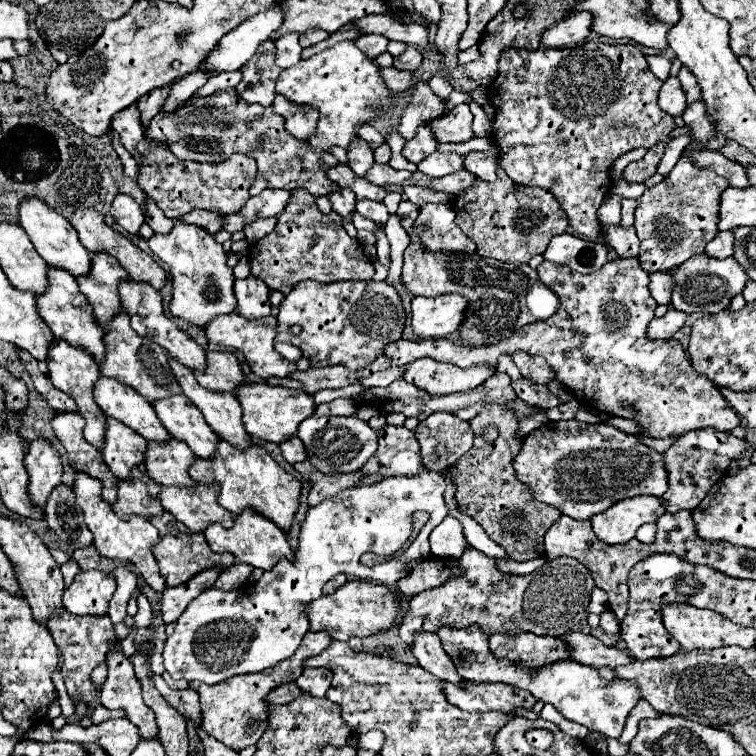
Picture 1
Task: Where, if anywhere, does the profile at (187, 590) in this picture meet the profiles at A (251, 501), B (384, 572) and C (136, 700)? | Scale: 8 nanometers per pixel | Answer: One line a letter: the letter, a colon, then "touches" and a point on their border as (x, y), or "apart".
A: apart
B: touches (191, 601)
C: apart

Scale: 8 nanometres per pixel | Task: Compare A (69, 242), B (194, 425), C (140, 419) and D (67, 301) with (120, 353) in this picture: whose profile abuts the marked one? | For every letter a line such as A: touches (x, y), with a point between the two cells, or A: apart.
A: apart
B: touches (167, 397)
C: touches (129, 387)
D: touches (103, 343)

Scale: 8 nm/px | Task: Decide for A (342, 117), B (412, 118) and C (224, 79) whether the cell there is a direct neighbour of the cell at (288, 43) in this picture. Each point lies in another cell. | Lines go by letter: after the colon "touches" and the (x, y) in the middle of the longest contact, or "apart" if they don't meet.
A: touches (291, 66)
B: apart
C: apart

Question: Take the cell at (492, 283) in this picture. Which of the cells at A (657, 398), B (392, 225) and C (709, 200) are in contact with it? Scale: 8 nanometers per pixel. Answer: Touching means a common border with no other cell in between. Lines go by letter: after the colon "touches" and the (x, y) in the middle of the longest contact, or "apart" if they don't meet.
A: touches (500, 339)
B: touches (407, 246)
C: apart

